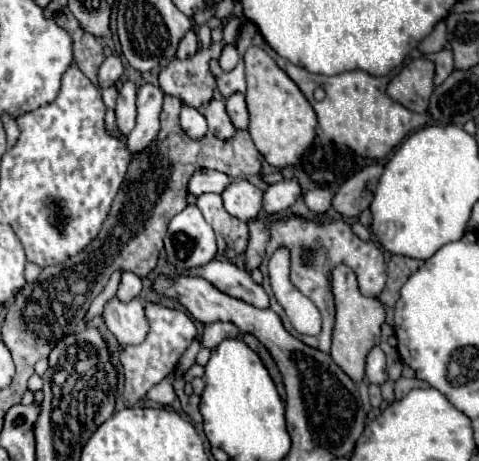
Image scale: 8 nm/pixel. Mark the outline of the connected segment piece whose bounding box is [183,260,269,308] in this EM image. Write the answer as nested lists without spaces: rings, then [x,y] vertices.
[[[211,260],[207,266],[195,270],[183,270],[183,274],[201,276],[211,284],[215,284],[221,292],[239,298],[255,308],[269,308],[267,292],[257,282],[253,282],[251,274],[245,268],[237,268],[233,262]]]

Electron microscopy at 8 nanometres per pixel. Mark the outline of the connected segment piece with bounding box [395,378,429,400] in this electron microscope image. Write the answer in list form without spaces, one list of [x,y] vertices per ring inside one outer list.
[[[401,378],[401,380],[397,380],[397,382],[395,382],[395,398],[399,400],[399,398],[401,398],[401,396],[405,396],[409,390],[413,390],[413,388],[427,388],[427,386],[429,386],[427,382],[417,380],[417,378],[411,378],[411,380]]]

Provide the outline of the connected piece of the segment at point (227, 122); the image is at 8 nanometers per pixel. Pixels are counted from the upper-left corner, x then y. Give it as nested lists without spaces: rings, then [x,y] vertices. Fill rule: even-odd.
[[[211,100],[209,102],[209,108],[205,112],[205,118],[207,118],[207,124],[209,124],[209,134],[217,136],[217,138],[233,138],[235,136],[235,126],[225,110],[225,102],[223,100]]]

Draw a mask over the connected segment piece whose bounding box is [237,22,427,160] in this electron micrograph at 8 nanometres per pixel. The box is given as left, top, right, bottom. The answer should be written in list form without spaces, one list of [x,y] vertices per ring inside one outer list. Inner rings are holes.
[[[245,22],[237,40],[237,50],[239,54],[243,54],[249,46],[259,46],[263,48],[287,74],[289,78],[301,88],[301,92],[305,94],[305,98],[309,100],[309,104],[313,106],[319,126],[325,132],[325,136],[329,140],[333,140],[336,144],[345,144],[349,146],[355,154],[363,156],[363,158],[373,158],[373,160],[381,160],[385,158],[397,144],[403,142],[403,138],[407,134],[411,134],[413,130],[421,128],[427,122],[425,114],[415,114],[411,110],[407,110],[405,106],[401,106],[399,102],[391,100],[385,92],[387,84],[389,84],[389,76],[371,76],[367,72],[355,70],[355,72],[345,72],[345,74],[337,74],[337,76],[317,76],[311,74],[295,64],[291,64],[289,60],[281,58],[259,34],[257,26],[251,22]],[[321,86],[325,88],[327,96],[321,102],[315,102],[313,98],[313,90]]]

